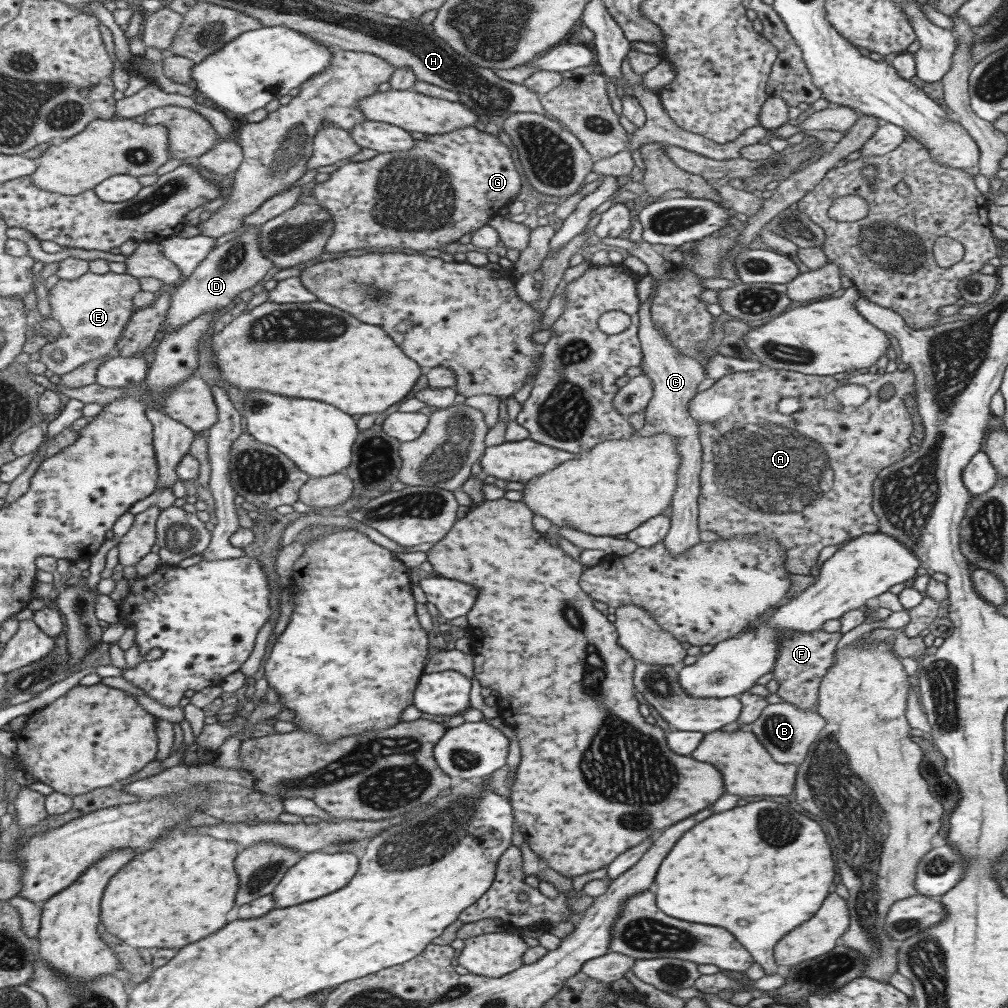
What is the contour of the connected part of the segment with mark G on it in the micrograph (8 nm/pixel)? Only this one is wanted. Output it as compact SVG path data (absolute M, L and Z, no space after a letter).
M475 126L460 128L447 133L440 136L428 135L426 140L416 142L416 148L406 150L406 152L381 154L370 158L370 160L364 160L364 162L341 163L336 171L329 174L328 180L316 183L309 200L315 201L324 211L328 211L330 217L334 219L334 223L336 223L336 228L326 241L326 252L334 254L334 252L346 252L347 250L360 250L360 248L393 248L394 252L404 252L406 248L417 251L440 248L440 246L451 242L457 242L464 234L476 232L476 230L487 225L488 220L491 220L492 217L499 215L500 209L508 207L516 199L520 188L522 188L522 178L516 164L514 164L512 150L506 144L502 144L499 136L492 136L492 134L487 134L486 131L477 130Z

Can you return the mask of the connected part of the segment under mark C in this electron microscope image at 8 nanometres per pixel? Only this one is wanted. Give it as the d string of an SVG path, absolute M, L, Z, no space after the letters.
M652 279L653 290L649 297L639 303L638 336L643 355L641 370L649 378L653 386L653 395L645 408L645 424L637 431L640 436L654 436L658 433L672 435L677 440L677 449L681 456L681 463L677 472L677 489L672 499L670 512L670 528L663 540L668 553L680 555L700 542L698 528L700 481L699 474L703 468L705 457L699 438L699 428L695 418L689 413L688 407L691 398L696 394L696 388L706 378L705 370L698 360L690 356L682 356L678 347L674 346L665 335L664 329L659 329L652 320L651 306L655 298L655 290L659 281Z

